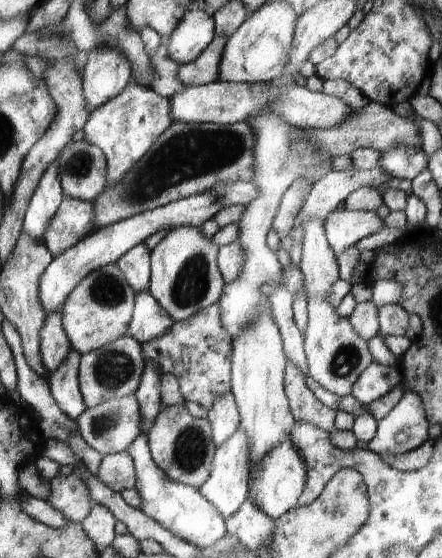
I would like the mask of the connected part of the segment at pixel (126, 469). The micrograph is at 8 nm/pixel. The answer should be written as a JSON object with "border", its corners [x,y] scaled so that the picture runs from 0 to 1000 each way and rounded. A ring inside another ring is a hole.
{"border":[[[292,806],[235,817],[222,853],[260,880],[278,884],[312,869],[308,830]]]}

